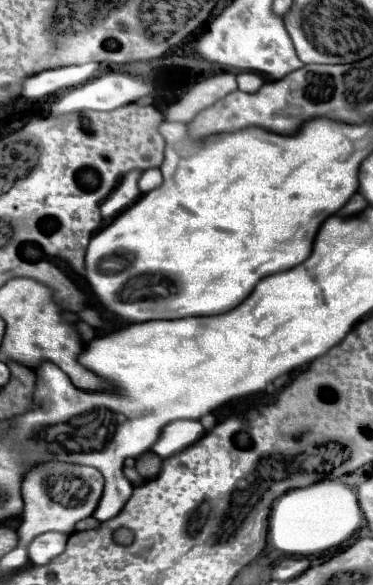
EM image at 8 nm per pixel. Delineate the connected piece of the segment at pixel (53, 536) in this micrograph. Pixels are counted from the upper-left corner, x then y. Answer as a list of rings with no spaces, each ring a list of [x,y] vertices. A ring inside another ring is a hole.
[[[42,533],[42,535],[38,535],[28,547],[30,561],[36,565],[48,563],[50,559],[54,559],[56,555],[60,555],[64,551],[66,541],[68,541],[68,535],[64,535],[64,533]]]

